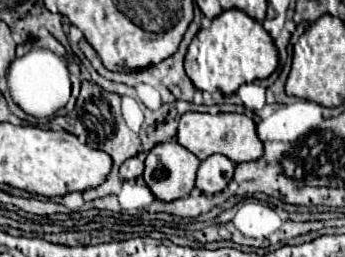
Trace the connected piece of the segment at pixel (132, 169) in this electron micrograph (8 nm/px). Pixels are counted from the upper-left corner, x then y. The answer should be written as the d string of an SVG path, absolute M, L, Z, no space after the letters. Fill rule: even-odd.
M135 155L121 165L121 177L123 179L137 179L143 173L143 169L145 169L145 155Z

